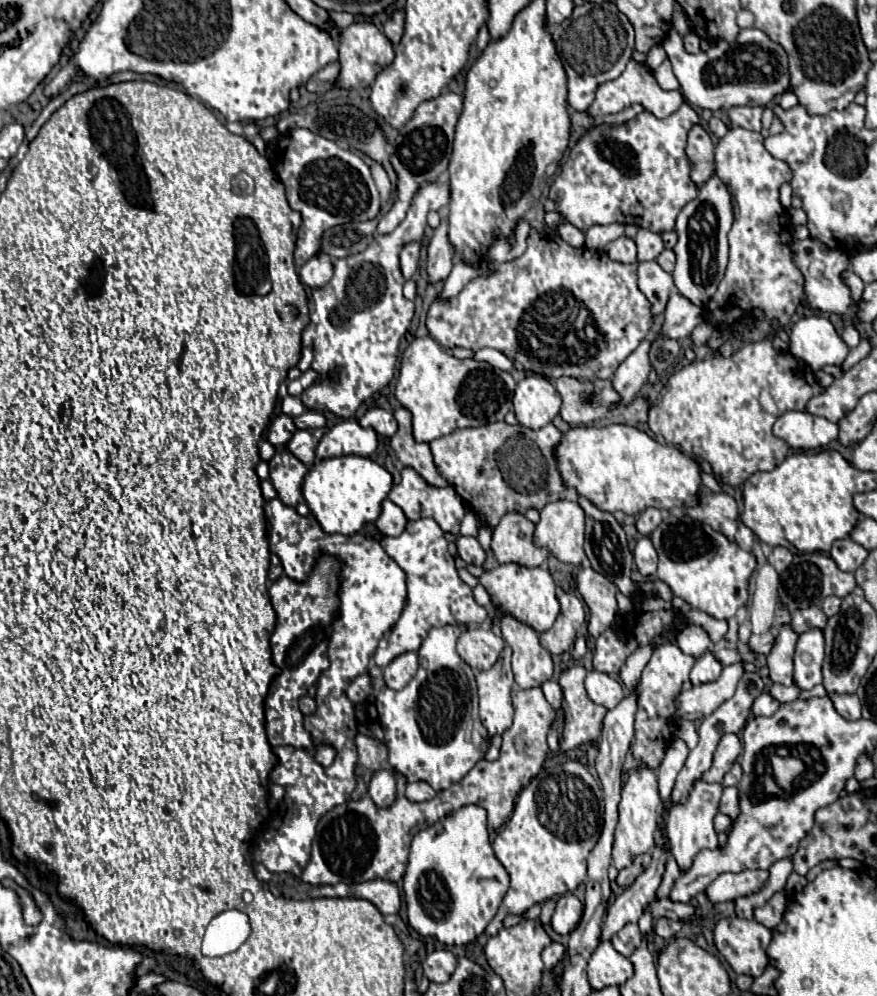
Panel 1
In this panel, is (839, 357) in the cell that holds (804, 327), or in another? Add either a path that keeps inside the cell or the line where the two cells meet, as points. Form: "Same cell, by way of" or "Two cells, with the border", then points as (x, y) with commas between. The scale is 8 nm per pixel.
Same cell, by way of (825, 339)

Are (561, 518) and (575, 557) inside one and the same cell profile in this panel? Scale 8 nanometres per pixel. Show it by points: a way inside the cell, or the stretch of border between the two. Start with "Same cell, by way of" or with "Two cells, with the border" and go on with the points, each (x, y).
Same cell, by way of (557, 539)

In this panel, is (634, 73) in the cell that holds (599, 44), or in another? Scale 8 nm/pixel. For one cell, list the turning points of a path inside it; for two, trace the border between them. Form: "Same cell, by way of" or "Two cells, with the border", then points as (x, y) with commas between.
Two cells, with the border (586, 111), (595, 100), (596, 90), (599, 88), (599, 85), (617, 79), (632, 58)

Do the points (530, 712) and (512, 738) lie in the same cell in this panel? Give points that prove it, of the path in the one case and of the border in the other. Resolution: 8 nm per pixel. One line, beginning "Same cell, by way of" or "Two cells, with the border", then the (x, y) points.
Same cell, by way of (517, 724)

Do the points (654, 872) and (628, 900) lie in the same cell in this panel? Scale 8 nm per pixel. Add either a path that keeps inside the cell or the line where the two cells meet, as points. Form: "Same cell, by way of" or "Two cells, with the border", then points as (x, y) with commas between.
Same cell, by way of (638, 884)

